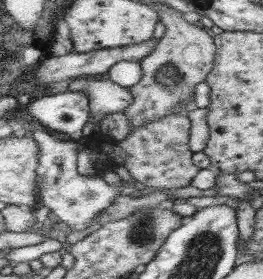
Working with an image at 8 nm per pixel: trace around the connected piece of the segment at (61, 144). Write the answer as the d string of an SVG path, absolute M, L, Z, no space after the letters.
M38 128L33 137L40 146L39 160L42 169L38 185L40 205L47 207L50 213L66 223L71 231L87 230L98 214L109 208L115 199L121 196L121 185L109 185L99 177L99 174L83 176L78 171L78 141L57 140L43 128Z

